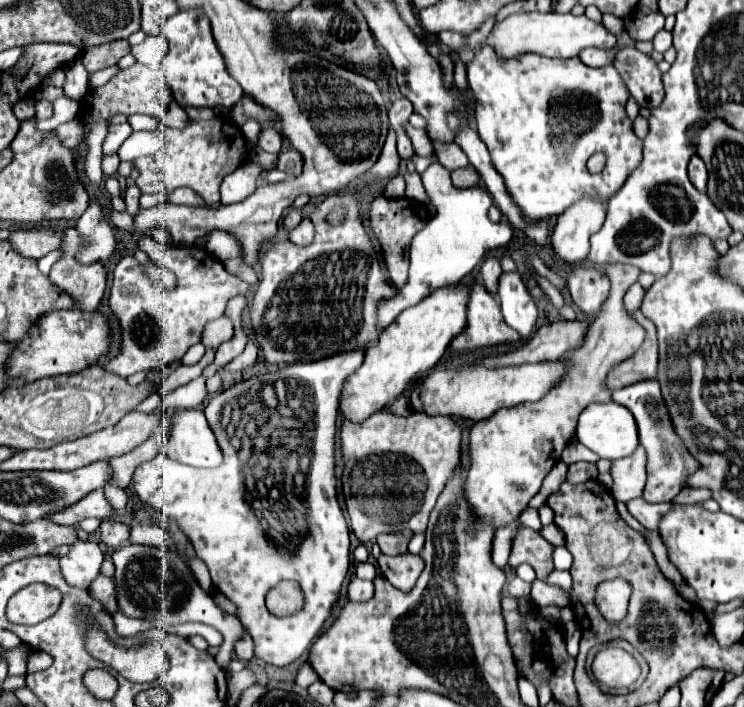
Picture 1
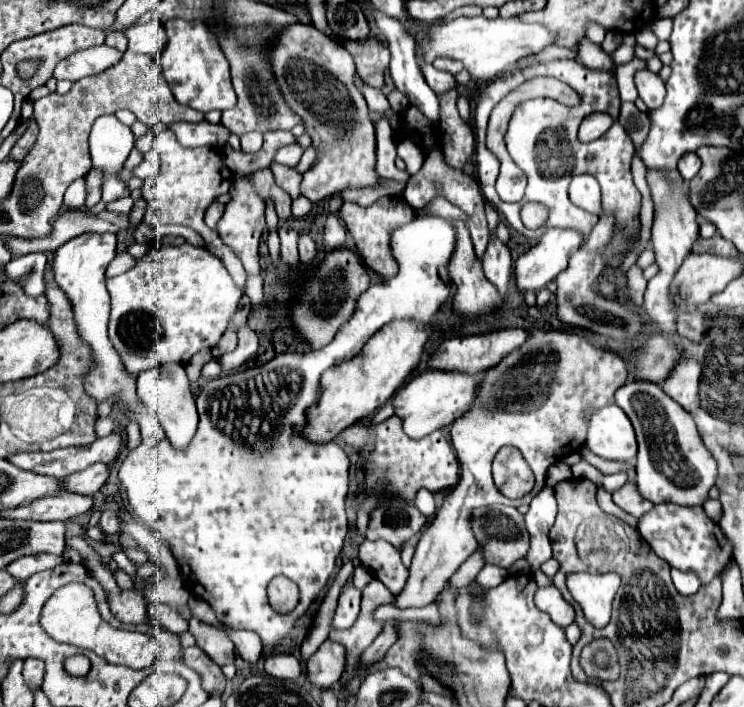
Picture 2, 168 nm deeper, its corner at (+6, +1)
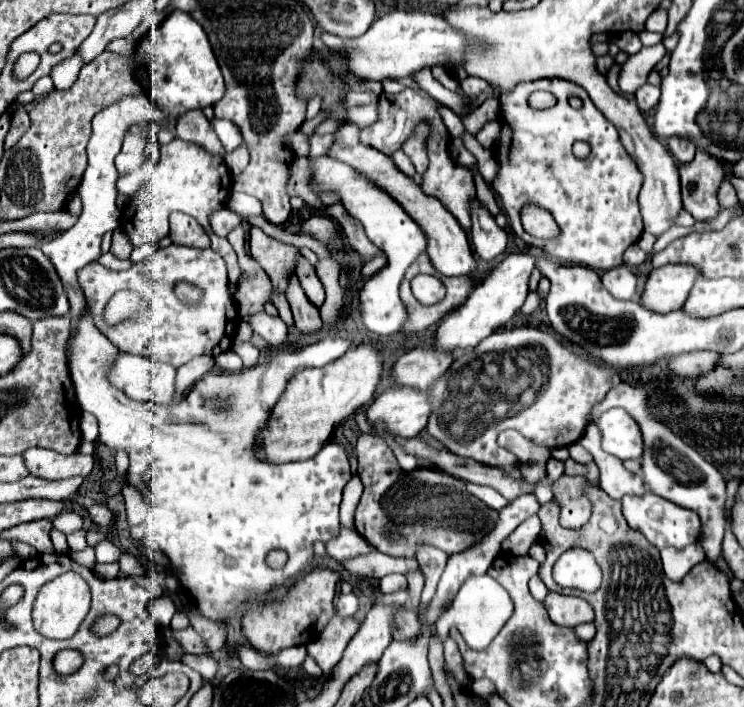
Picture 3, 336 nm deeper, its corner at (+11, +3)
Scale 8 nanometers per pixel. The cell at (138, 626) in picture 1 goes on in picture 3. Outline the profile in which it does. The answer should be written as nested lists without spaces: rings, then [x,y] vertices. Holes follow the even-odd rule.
[[[165,594],[165,596],[155,598],[155,600],[149,604],[149,610],[151,610],[151,614],[155,616],[155,620],[157,620],[161,626],[169,626],[173,614],[177,612],[177,606],[175,606],[173,598]]]

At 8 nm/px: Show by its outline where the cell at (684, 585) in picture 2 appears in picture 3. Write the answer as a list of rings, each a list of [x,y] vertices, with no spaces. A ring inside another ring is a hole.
[[[691,544],[689,548],[663,548],[661,550],[661,560],[663,560],[663,570],[667,578],[671,580],[681,580],[695,564],[705,560],[705,552],[701,544]]]

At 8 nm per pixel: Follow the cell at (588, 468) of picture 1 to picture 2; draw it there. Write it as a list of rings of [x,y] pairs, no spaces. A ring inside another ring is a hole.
[[[556,462],[554,466],[550,466],[550,470],[548,470],[548,474],[546,474],[546,484],[550,486],[556,486],[556,484],[560,484],[562,480],[568,480],[568,478],[572,478],[572,470],[570,470],[570,466],[566,464],[566,462]]]

